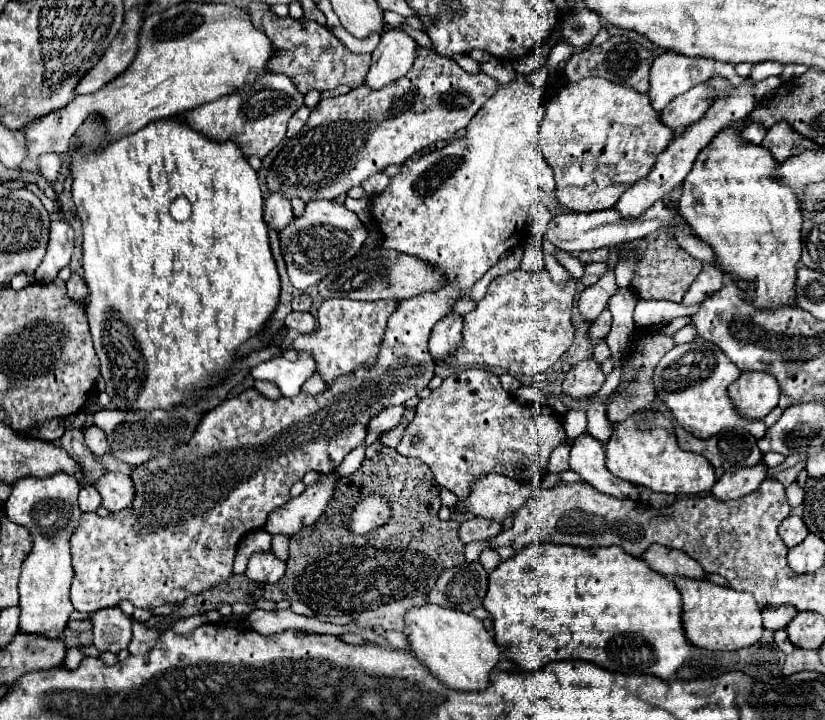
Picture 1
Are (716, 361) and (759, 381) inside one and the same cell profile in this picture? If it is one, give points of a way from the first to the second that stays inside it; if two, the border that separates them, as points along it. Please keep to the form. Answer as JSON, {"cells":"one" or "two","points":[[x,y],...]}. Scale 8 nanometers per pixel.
{"cells":"two","points":[[741,371],[740,377],[733,384],[730,384],[728,388],[730,398],[741,415],[749,419],[763,420]]}

